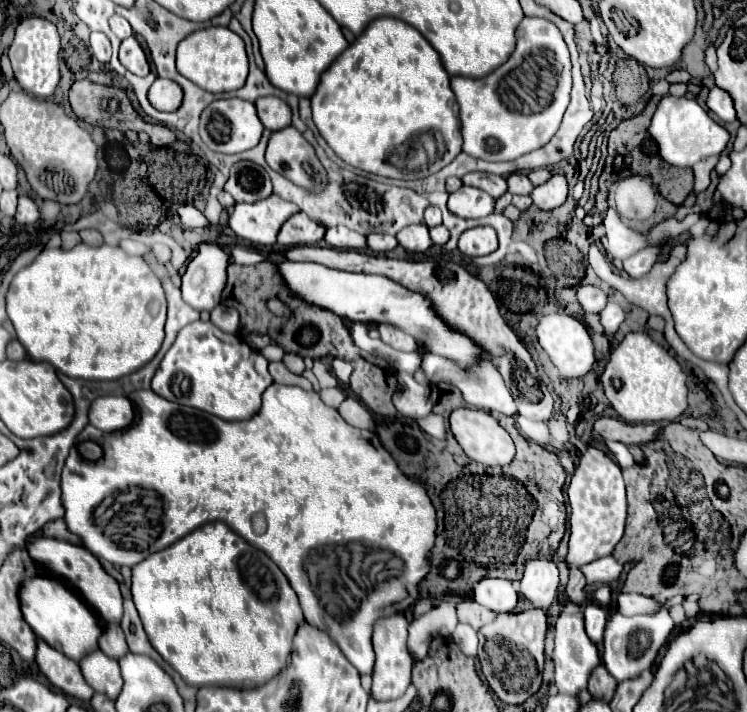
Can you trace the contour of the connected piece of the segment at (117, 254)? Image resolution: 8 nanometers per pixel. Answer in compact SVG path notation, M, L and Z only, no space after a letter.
M79 243L69 251L43 249L25 271L19 271L7 293L7 315L33 361L51 363L57 371L75 379L117 381L145 367L159 351L165 337L167 300L161 281L141 257L131 257L111 245L89 247Z

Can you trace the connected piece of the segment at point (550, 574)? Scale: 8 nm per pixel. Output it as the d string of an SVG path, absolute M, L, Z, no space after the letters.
M533 559L527 563L521 579L521 593L535 607L549 609L557 597L557 587L559 587L559 571L553 561Z

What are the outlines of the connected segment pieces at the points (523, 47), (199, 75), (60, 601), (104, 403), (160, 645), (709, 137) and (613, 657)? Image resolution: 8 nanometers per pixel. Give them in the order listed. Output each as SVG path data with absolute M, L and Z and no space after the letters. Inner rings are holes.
M525 17L517 27L517 49L507 63L485 79L451 77L451 89L461 107L463 151L483 161L515 161L521 155L547 145L563 121L571 97L571 85L571 59L561 31L543 17Z
M209 27L185 37L177 47L177 69L181 75L197 83L209 93L235 91L245 85L247 79L247 53L243 39L229 27Z
M31 579L29 583L21 585L21 611L29 627L41 637L45 643L69 655L73 661L81 661L85 655L99 649L99 637L103 633L101 625L97 623L95 615L83 601L79 601L63 583L55 579Z
M103 395L95 399L89 409L89 421L101 431L121 431L129 427L135 419L135 409L131 401L123 395Z
M205 523L171 547L133 565L131 573L133 603L145 633L157 653L183 677L185 683L195 687L255 689L271 681L287 665L293 637L299 625L305 623L299 599L281 569L263 551L251 547L243 537L233 533L225 523ZM267 583L269 593L261 597L257 589L267 587Z
M665 95L653 115L651 127L649 127L651 137L659 145L659 155L669 163L677 167L693 167L695 163L711 157L711 155L721 155L727 143L731 141L731 135L725 127L721 127L717 121L713 121L707 111L697 103L697 99L689 97L673 97Z
M659 607L655 613L645 613L645 615L635 615L635 617L623 617L623 615L611 613L611 617L607 619L605 639L603 639L603 663L605 663L607 671L617 681L627 681L627 679L639 677L643 671L653 667L657 653L669 639L673 627L675 627L675 623L673 623L667 607Z

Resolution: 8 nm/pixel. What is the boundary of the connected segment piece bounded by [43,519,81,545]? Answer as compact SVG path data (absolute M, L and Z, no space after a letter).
M63 519L49 521L49 523L43 527L43 535L47 535L47 537L57 537L57 539L63 539L63 541L69 541L69 543L75 543L75 545L81 545L81 539L67 529L67 525L65 525Z

